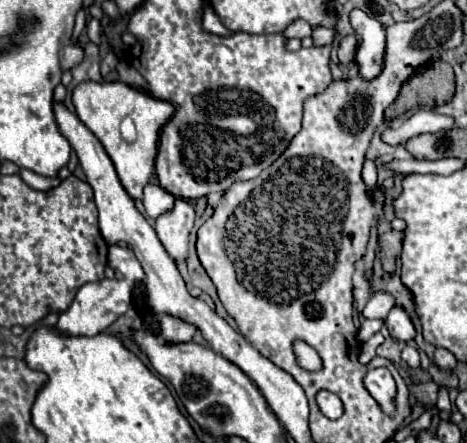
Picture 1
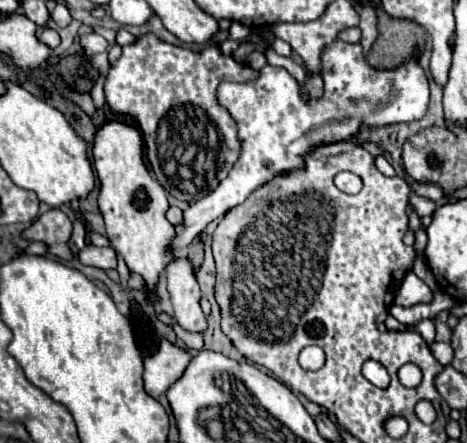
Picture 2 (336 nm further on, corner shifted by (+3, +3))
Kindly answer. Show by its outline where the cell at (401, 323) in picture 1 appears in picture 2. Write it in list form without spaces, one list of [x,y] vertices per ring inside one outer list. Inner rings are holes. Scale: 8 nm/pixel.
[[[406,273],[394,303],[402,307],[412,307],[418,303],[428,303],[428,301],[432,301],[430,287],[422,279],[418,279],[414,273]]]

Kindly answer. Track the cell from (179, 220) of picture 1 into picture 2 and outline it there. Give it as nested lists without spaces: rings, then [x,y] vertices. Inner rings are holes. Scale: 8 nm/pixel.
[[[178,257],[174,263],[170,263],[166,269],[166,279],[176,323],[186,331],[204,333],[204,329],[208,329],[208,321],[200,309],[202,293],[188,259]]]

